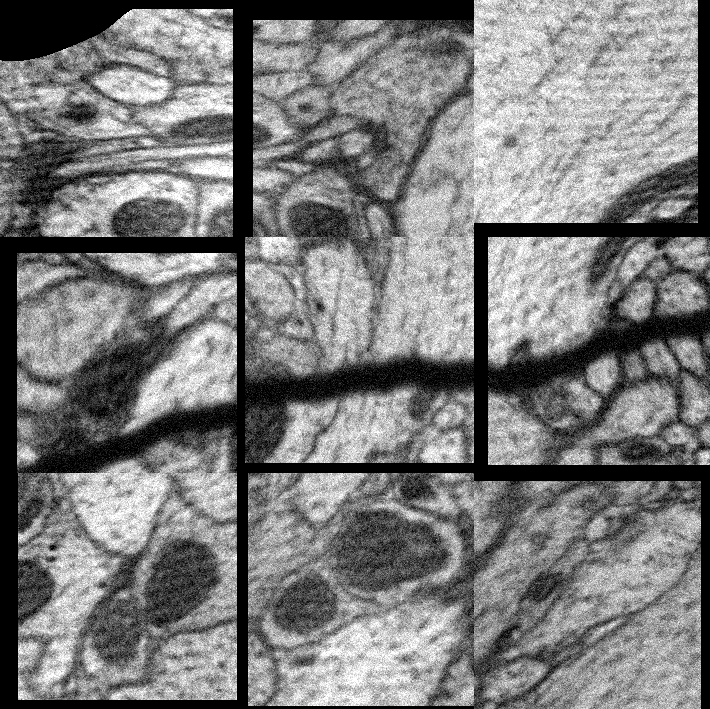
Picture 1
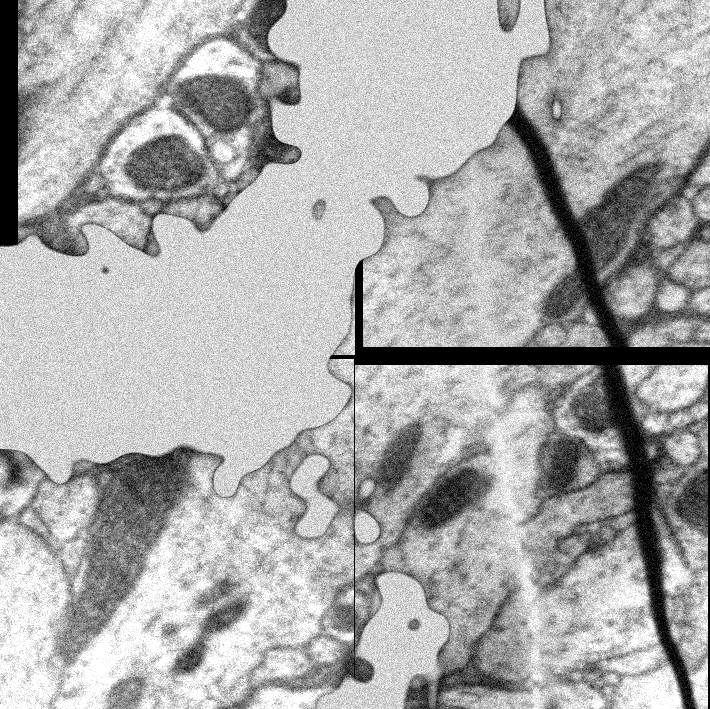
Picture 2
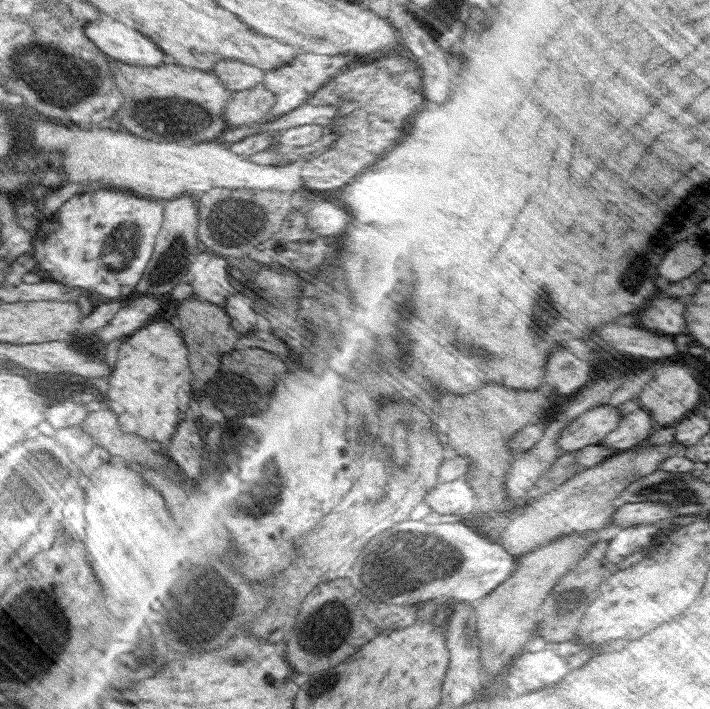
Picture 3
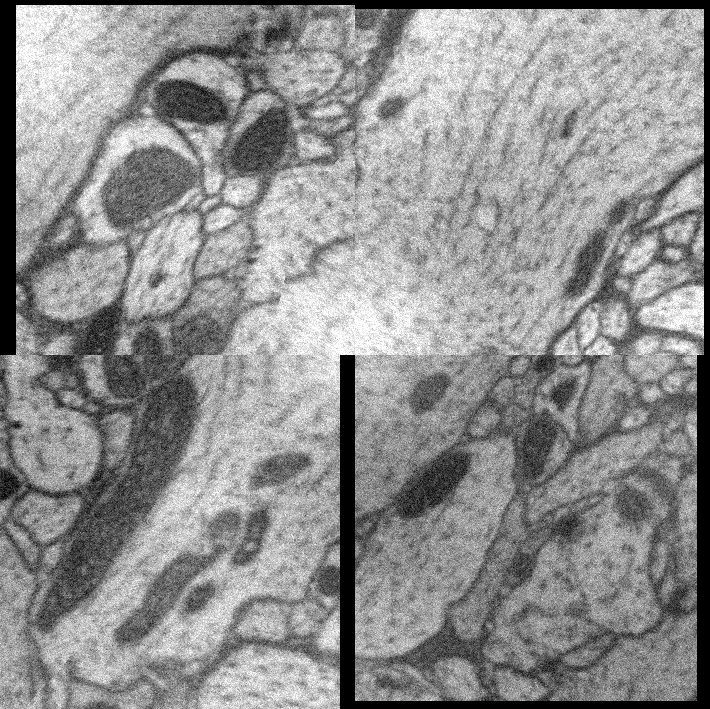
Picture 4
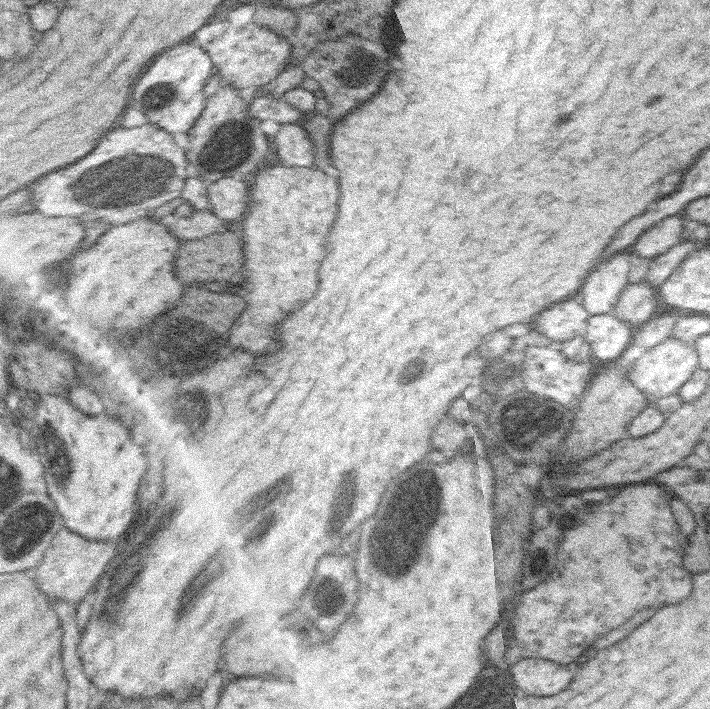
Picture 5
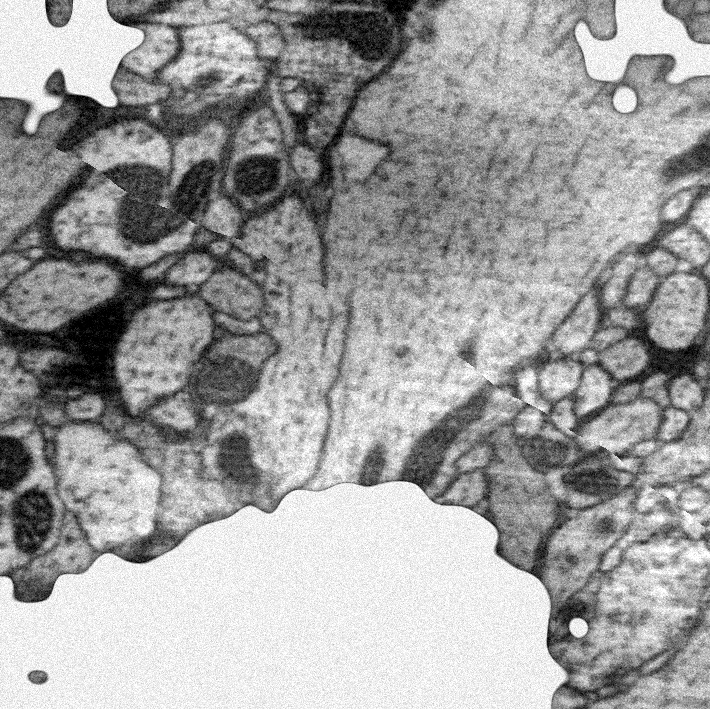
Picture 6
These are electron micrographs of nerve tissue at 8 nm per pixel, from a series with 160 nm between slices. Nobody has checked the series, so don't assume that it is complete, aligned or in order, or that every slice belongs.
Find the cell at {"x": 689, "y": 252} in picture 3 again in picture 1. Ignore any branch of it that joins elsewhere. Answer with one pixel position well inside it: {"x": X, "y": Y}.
{"x": 636, "y": 258}

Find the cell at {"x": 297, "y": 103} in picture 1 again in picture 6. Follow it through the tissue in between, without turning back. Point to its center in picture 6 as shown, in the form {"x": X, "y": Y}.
{"x": 271, "y": 41}

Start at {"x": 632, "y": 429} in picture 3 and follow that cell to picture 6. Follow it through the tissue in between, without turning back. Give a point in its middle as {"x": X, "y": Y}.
{"x": 596, "y": 387}

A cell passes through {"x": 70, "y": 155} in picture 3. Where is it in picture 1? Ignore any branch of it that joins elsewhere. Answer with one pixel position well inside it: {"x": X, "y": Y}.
{"x": 224, "y": 169}

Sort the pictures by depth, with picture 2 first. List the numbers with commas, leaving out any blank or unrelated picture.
2, 4, 5, 6, 1, 3

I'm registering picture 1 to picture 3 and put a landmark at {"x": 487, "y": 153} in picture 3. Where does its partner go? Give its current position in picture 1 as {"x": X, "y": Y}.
{"x": 481, "y": 154}

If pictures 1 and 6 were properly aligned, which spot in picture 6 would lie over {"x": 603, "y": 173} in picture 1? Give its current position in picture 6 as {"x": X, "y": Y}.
{"x": 596, "y": 166}

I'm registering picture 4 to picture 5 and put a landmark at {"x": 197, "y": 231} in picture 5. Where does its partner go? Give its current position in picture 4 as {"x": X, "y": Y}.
{"x": 211, "y": 235}

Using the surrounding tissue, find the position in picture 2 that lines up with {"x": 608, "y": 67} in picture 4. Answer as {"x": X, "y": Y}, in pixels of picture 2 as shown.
{"x": 592, "y": 51}

